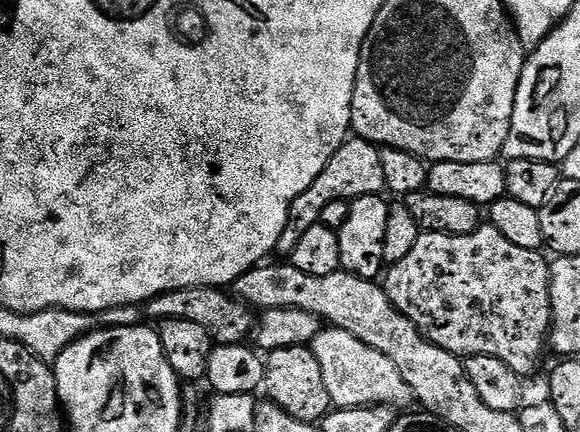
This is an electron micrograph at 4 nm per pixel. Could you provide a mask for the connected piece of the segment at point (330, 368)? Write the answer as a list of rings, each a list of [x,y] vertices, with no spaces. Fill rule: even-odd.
[[[335,328],[321,329],[320,335],[310,344],[310,349],[322,368],[322,380],[326,380],[326,392],[330,392],[332,406],[336,408],[354,408],[355,406],[390,406],[404,408],[413,401],[402,372],[394,368],[390,356],[382,356],[370,344],[362,344],[350,332]]]

